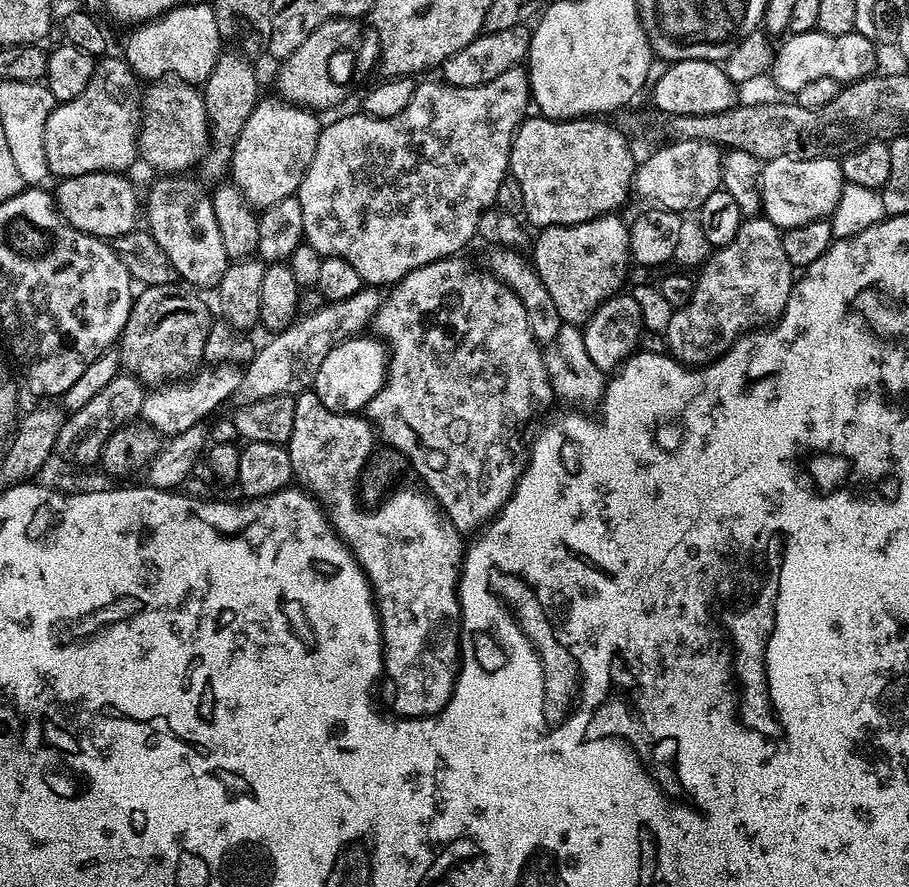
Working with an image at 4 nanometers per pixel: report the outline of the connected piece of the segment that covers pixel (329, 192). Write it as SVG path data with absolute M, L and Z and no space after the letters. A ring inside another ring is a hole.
M513 66L505 69L504 72L498 73L494 79L485 84L479 84L478 86L456 86L454 84L446 84L443 82L437 82L437 84L423 84L423 82L417 83L414 94L410 98L410 102L406 102L406 106L402 110L398 110L393 116L370 116L367 114L359 114L360 116L344 116L341 120L336 120L333 124L325 123L320 129L320 137L316 139L316 149L312 155L311 162L308 163L308 168L304 172L304 176L301 178L300 188L296 191L295 197L300 201L302 206L302 226L304 227L304 240L312 247L321 257L325 256L337 256L342 258L346 262L350 262L350 266L354 266L354 270L358 270L361 281L365 285L368 284L384 284L383 286L390 286L396 281L400 280L410 270L415 268L421 268L426 266L430 262L435 260L443 260L445 256L455 256L463 253L464 247L467 246L471 240L474 240L476 236L476 227L478 226L478 218L482 215L487 208L493 207L496 202L496 195L498 194L498 186L504 181L505 176L509 175L508 170L508 151L512 148L512 135L516 132L516 129L520 127L521 120L525 119L526 113L530 108L530 93L528 91L528 74L523 67Z

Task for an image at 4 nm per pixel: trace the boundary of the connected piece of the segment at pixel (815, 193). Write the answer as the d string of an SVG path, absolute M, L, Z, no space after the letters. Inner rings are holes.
M831 156L809 160L771 157L759 173L763 215L781 230L831 217L832 211L838 206L840 191L845 183L844 175L840 172L839 159Z

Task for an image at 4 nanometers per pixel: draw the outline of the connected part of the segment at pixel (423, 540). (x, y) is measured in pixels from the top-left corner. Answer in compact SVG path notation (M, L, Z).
M305 390L299 393L299 395L295 397L295 402L294 430L290 434L286 445L288 453L290 454L290 462L292 463L292 475L298 481L299 487L311 493L316 503L324 509L324 514L328 517L328 523L335 528L337 537L348 545L349 552L351 552L357 564L359 564L360 568L364 571L364 576L368 579L368 585L372 588L376 614L380 618L380 639L384 649L382 668L386 676L392 679L393 686L396 687L395 715L400 718L419 718L421 716L434 716L443 713L444 707L448 705L448 700L452 697L452 691L456 685L456 674L462 663L460 658L460 593L458 591L458 585L460 582L460 570L464 563L464 553L466 551L465 537L456 528L456 525L448 519L447 515L441 511L435 499L423 491L420 491L421 493L396 492L381 508L376 508L373 512L363 512L363 510L360 509L359 502L356 501L356 492L358 493L359 472L367 456L371 453L372 436L374 440L373 425L360 414L330 411L318 400L312 390Z

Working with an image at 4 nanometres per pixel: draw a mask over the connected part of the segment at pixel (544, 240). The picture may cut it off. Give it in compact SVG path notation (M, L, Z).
M609 214L581 224L555 224L535 233L530 260L563 323L587 324L600 305L623 289L630 265L628 224L618 217Z

